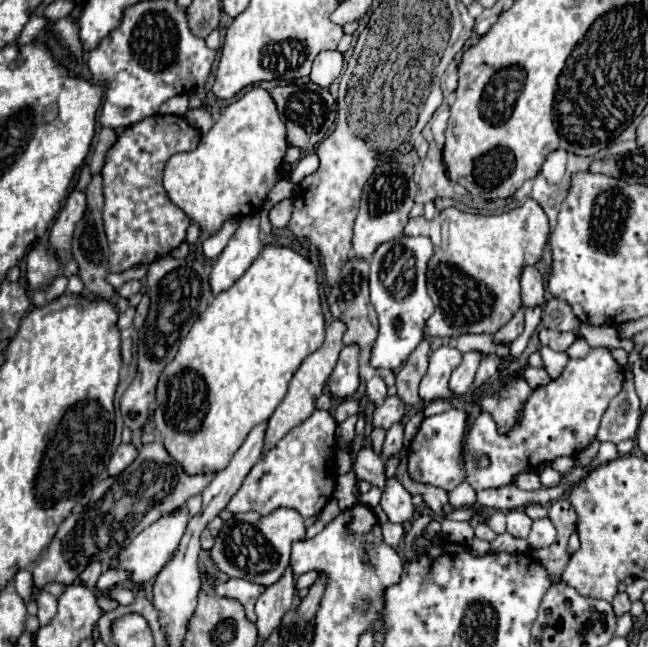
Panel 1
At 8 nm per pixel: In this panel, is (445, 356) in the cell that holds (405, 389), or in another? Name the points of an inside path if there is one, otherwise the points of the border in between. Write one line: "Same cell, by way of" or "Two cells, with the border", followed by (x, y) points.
Two cells, with the border (421, 402), (418, 391), (421, 380), (423, 379), (423, 376), (425, 376), (428, 370), (428, 359), (430, 356), (430, 352)

